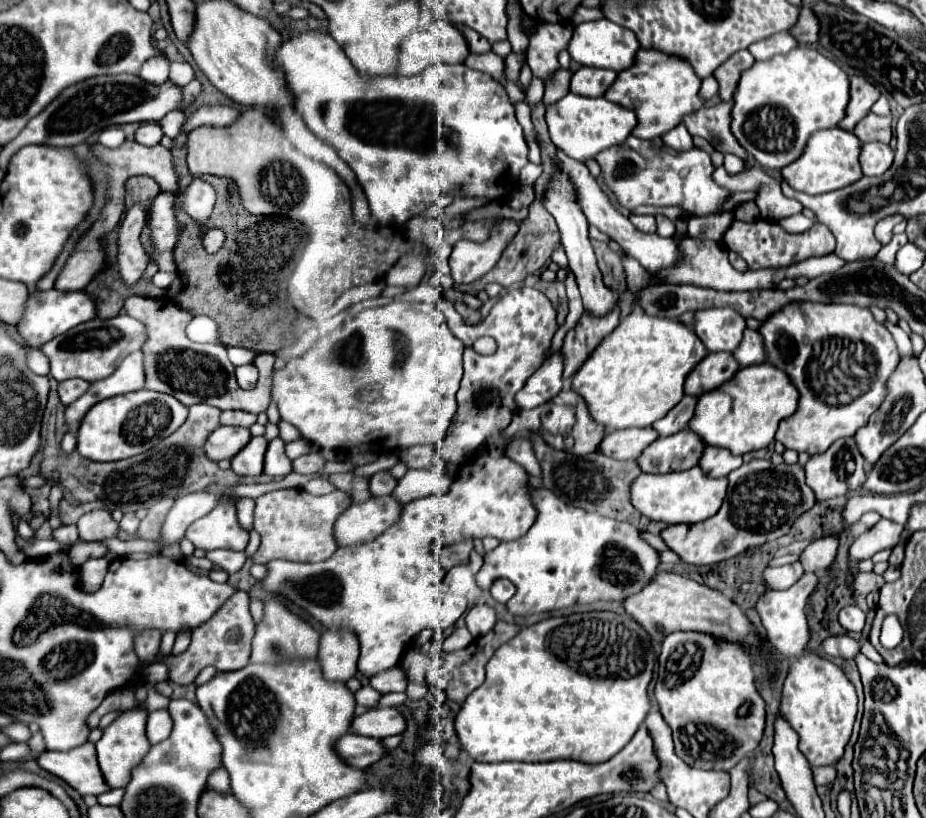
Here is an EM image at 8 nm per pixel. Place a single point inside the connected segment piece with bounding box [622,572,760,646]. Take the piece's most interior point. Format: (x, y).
(672, 602)

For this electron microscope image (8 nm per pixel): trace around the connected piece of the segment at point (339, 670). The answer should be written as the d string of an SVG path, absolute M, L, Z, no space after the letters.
M324 630L320 638L318 662L328 682L348 682L358 670L358 640L352 632L332 632Z

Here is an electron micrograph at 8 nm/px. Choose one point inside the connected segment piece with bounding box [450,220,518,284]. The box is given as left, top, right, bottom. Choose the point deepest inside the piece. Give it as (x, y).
(469, 261)

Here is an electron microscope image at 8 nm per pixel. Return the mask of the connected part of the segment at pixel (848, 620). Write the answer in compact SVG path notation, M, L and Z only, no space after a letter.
M854 604L840 610L840 624L842 624L848 632L862 632L864 620L866 620L866 614L864 614L858 606L854 606Z

